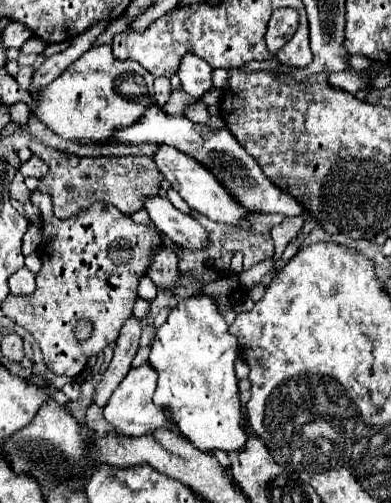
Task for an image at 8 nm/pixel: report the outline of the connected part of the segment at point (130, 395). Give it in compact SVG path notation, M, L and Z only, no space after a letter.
M145 363L137 369L131 369L127 373L127 377L119 383L119 387L113 391L109 403L105 405L103 413L105 413L105 419L107 423L119 431L121 435L127 435L127 437L141 437L141 435L147 435L159 427L169 427L169 417L165 417L165 411L161 411L161 407L157 407L151 397L155 393L155 377L157 373Z

